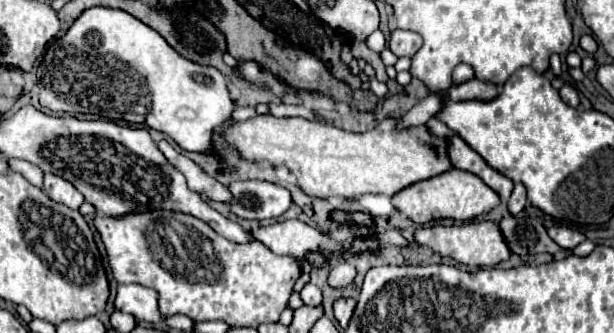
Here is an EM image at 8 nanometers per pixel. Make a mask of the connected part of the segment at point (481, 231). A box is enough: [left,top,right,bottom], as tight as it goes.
[415,221,511,267]

